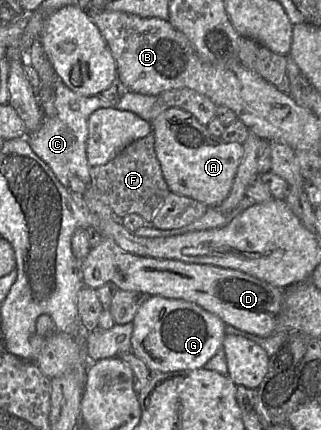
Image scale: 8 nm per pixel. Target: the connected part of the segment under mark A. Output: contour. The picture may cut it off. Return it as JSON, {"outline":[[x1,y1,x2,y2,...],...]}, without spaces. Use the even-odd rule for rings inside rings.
{"outline":[[172,107,160,114,152,122,155,137,155,151,161,165,164,179,171,192,183,195,216,207,229,195,239,164,244,154,243,144,225,142,220,137,211,135,207,125,201,124,190,112]]}

